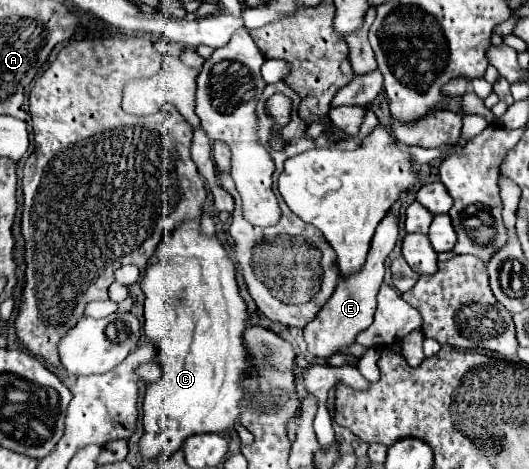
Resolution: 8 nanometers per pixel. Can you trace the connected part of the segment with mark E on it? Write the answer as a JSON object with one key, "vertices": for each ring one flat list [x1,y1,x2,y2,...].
{"vertices":[[388,213,380,221,380,225,376,227,374,239,372,239,368,259,366,259,364,267,360,269,360,273,354,273,348,279,338,281,332,297,320,309,316,319,304,327,304,341,308,345,308,353,312,353,316,359,328,359,334,353,340,353,342,349,350,347,356,341,356,335,360,331,368,329,368,325,372,323,372,315,376,311,376,293,378,293,382,279,384,279,384,261,386,261,388,253,394,249,396,239,398,239,398,223,396,221,398,219,394,213]]}

